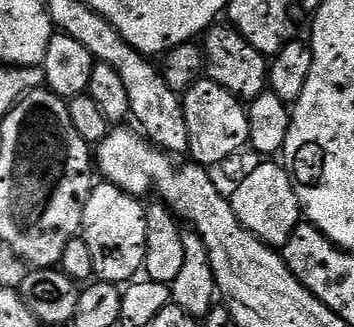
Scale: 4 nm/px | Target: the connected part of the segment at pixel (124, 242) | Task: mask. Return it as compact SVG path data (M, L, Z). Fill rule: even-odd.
M108 182L94 183L83 206L79 236L87 242L87 250L91 250L93 275L98 281L125 286L144 269L147 250L145 210L146 205L138 197L127 194L119 186Z

